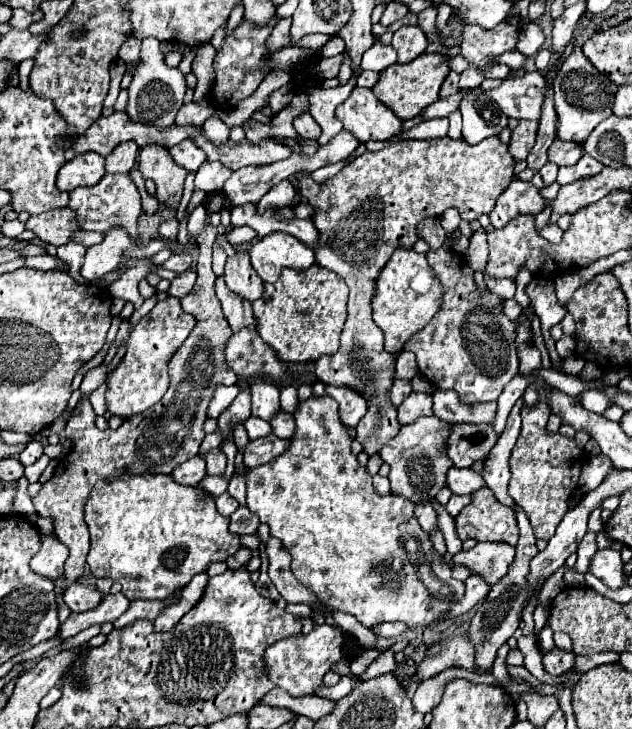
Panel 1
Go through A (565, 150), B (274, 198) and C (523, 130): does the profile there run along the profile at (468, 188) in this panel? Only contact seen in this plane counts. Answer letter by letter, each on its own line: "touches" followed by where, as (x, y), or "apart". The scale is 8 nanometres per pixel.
A: apart
B: touches (294, 186)
C: touches (510, 153)

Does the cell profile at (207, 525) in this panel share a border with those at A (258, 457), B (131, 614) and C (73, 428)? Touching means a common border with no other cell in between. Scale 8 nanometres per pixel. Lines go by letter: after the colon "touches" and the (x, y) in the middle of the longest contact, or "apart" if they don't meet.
A: apart
B: touches (155, 600)
C: touches (93, 488)

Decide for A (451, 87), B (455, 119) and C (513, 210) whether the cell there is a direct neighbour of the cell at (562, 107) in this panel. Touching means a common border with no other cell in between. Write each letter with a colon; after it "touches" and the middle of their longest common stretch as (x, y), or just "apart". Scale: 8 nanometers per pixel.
A: apart
B: apart
C: apart

